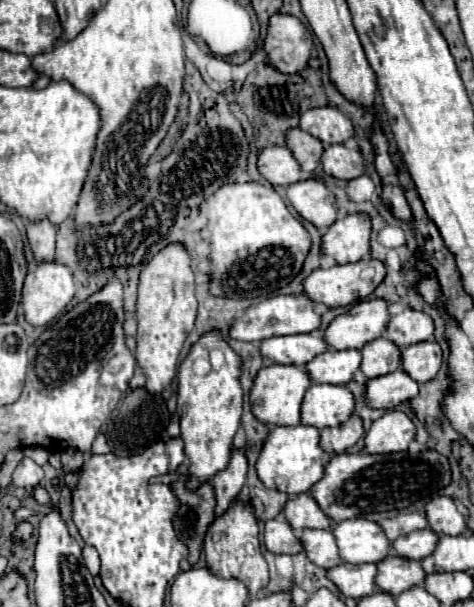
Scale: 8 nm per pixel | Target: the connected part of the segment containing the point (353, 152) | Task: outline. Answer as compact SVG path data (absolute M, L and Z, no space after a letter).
M343 144L327 146L321 164L327 174L341 180L353 180L363 176L363 156L359 148L347 148Z

